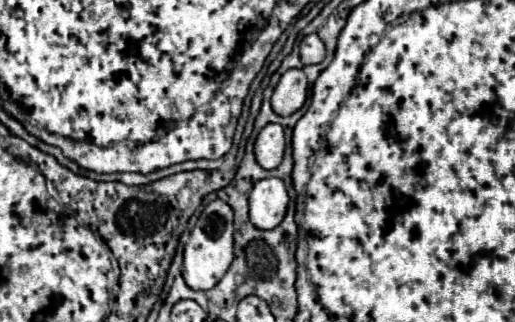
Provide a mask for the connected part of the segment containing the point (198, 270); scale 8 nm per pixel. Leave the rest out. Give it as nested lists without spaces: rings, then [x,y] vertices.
[[[218,198],[202,210],[202,214],[190,234],[190,240],[184,248],[184,262],[182,262],[182,278],[192,290],[210,290],[226,274],[226,270],[234,258],[234,254],[232,254],[232,244],[234,244],[232,220],[234,220],[234,216],[232,216],[230,206]]]

